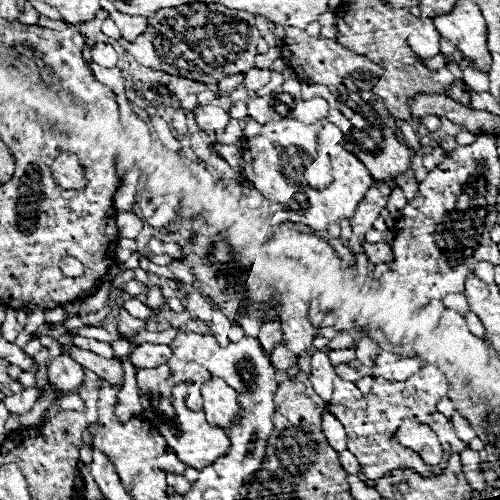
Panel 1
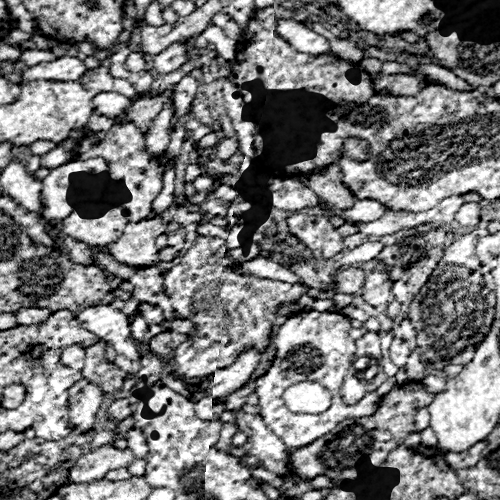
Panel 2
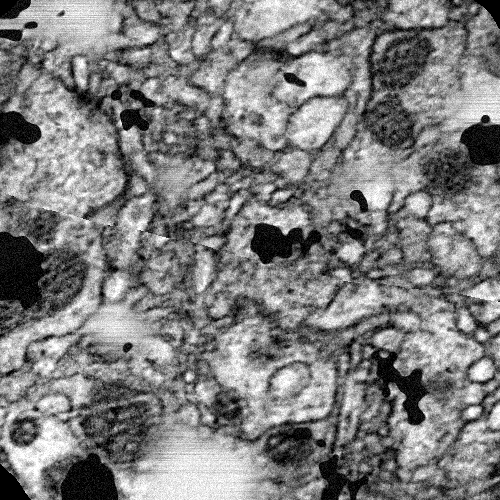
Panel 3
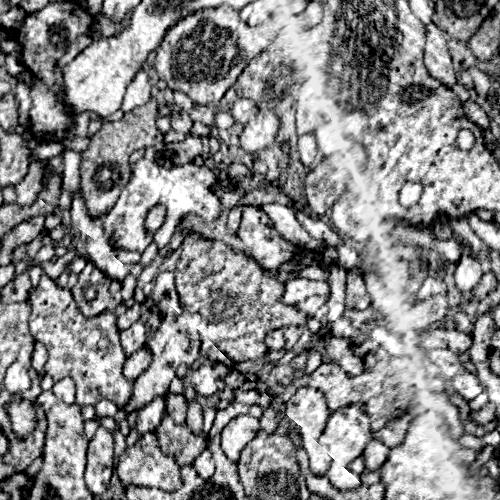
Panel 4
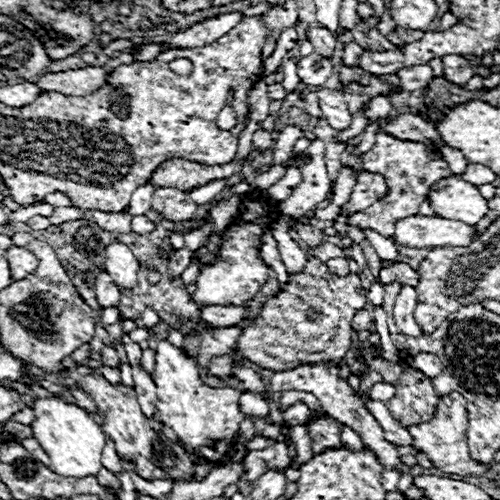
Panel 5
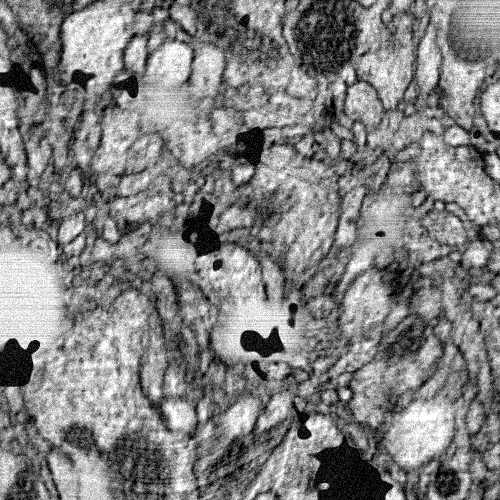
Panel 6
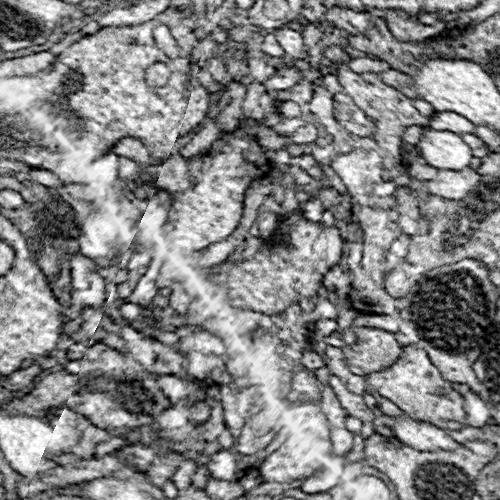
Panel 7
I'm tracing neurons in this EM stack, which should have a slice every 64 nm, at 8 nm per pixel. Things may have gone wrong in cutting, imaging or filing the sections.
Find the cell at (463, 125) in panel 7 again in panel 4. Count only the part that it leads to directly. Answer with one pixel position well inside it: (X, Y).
(374, 452)

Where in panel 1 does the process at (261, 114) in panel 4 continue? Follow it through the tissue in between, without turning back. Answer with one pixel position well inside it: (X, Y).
(210, 117)

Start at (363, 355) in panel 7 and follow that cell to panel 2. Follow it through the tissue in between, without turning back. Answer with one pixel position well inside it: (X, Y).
(97, 371)

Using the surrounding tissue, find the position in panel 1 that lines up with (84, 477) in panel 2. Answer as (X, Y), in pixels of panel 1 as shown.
(485, 354)

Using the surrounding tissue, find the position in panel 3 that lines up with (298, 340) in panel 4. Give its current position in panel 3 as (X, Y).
(265, 184)

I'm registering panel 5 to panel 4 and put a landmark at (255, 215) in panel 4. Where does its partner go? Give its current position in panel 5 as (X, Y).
(202, 288)

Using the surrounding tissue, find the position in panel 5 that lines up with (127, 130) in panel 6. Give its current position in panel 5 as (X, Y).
(407, 165)

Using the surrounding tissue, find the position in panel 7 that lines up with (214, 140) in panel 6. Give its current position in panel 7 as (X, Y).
(357, 182)

